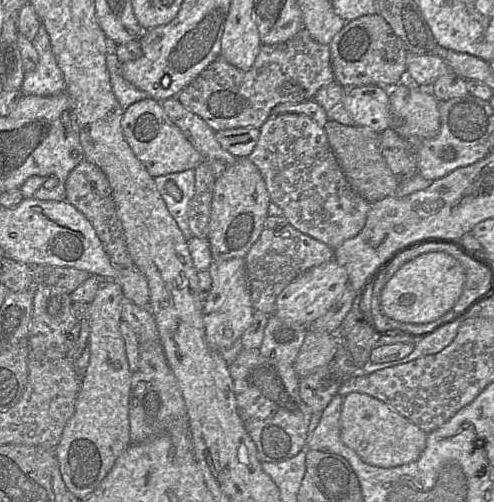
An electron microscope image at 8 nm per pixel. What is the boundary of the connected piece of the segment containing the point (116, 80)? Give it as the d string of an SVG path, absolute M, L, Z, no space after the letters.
M114 50L106 53L106 67L114 95L123 110L131 104L148 98L148 94L127 82L120 73L120 65Z

